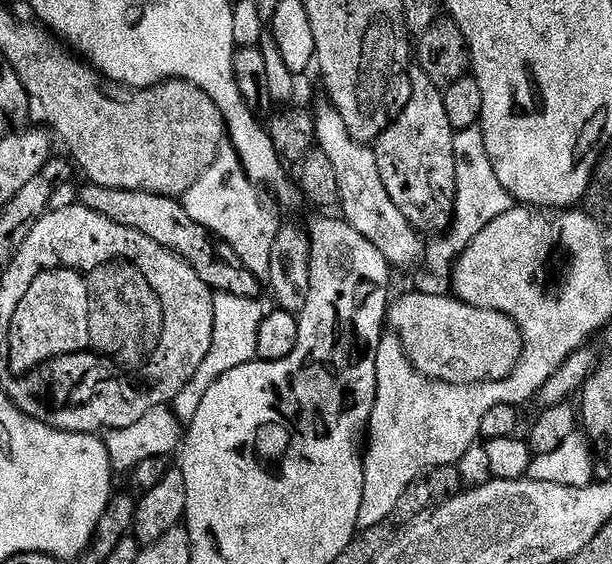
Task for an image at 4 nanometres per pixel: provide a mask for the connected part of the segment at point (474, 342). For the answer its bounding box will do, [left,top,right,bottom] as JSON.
[388,291,522,385]

